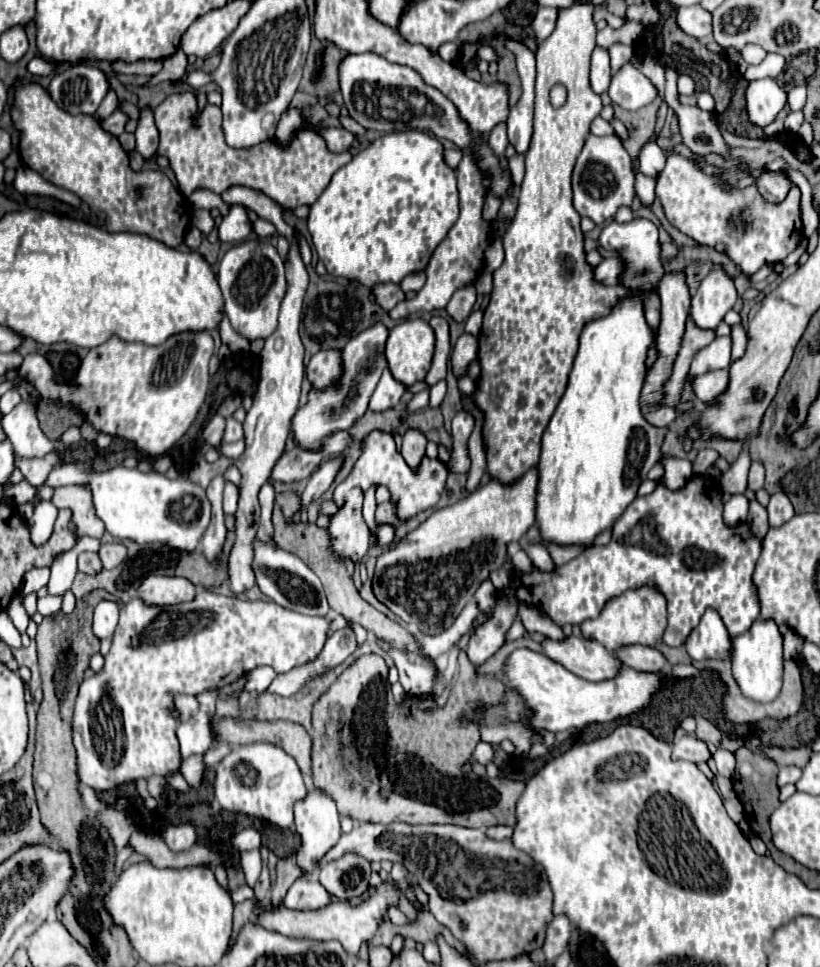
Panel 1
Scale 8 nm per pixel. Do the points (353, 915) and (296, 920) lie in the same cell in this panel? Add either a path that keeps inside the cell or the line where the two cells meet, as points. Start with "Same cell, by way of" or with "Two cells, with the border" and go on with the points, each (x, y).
Same cell, by way of (326, 923)

